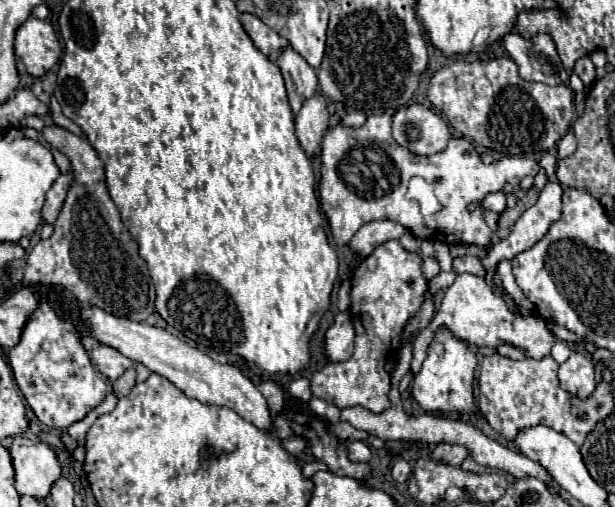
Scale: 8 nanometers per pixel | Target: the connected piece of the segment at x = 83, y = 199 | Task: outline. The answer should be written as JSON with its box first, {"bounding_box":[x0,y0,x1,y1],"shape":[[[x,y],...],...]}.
{"bounding_box":[23,126,155,322],"shape":[[[45,126],[41,136],[51,148],[61,150],[73,164],[73,184],[55,222],[55,232],[47,240],[39,240],[27,256],[23,280],[27,284],[47,284],[77,300],[81,306],[97,306],[113,316],[145,322],[155,306],[145,260],[137,252],[137,242],[123,226],[117,206],[105,186],[105,166],[95,148],[61,126]]]}

